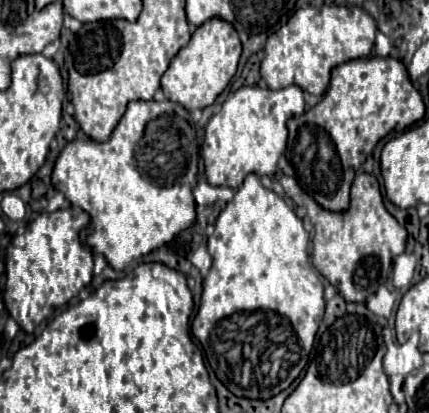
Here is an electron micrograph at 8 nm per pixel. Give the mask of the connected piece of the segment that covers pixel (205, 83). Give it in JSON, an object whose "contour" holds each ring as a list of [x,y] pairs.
{"contour":[[[221,19],[207,21],[205,25],[195,29],[189,45],[175,55],[175,59],[171,61],[169,69],[161,79],[161,89],[169,101],[185,107],[187,111],[205,109],[229,85],[231,77],[237,71],[239,57],[241,57],[241,43],[237,31],[227,21]]]}

